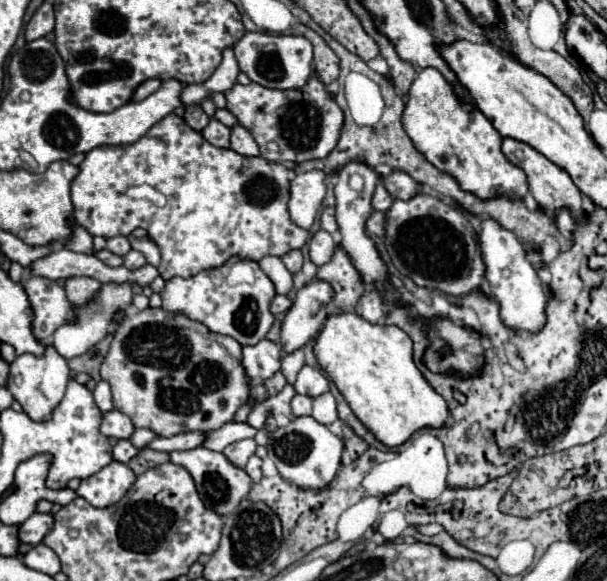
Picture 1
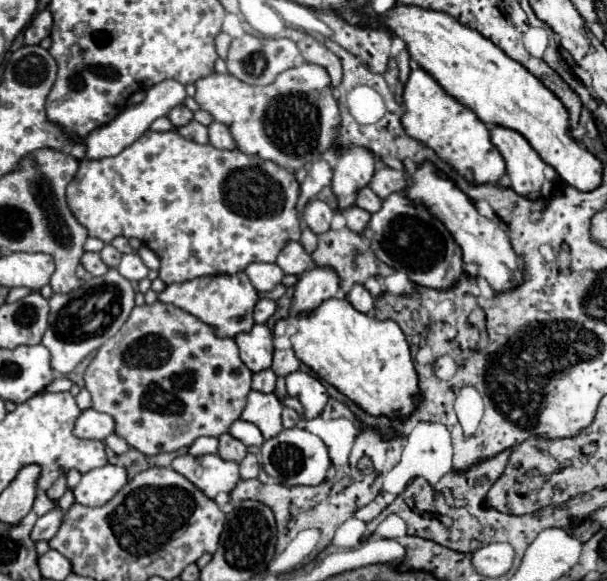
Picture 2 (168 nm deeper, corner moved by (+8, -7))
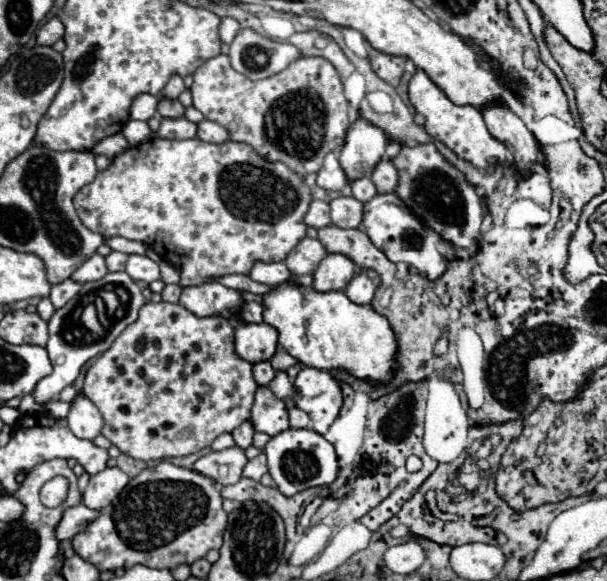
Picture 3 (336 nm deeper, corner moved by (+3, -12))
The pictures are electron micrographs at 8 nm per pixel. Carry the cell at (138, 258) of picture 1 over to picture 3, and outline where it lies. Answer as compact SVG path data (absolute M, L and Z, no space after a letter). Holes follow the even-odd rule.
M139 254L129 256L125 272L133 280L143 280L147 284L153 282L153 280L159 280L159 266L153 260L149 260L147 256L139 256Z

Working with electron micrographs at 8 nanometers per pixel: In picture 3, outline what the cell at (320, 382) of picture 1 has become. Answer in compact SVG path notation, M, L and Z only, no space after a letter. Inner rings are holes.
M301 368L301 372L295 378L293 404L309 414L315 432L327 432L327 428L339 414L341 402L341 388L329 372Z

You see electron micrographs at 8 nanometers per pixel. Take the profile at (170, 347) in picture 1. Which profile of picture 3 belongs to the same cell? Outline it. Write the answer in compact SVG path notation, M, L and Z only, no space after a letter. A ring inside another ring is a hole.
M147 302L141 312L139 318L135 320L135 324L127 326L123 330L123 334L113 342L113 346L103 352L95 364L91 364L91 368L85 374L85 386L83 386L83 394L99 408L99 412L103 414L105 426L103 426L103 436L107 440L111 440L123 454L137 458L137 460L165 460L165 458L175 458L175 456L187 456L187 454L195 454L207 446L211 446L211 442L225 432L233 432L239 424L243 424L243 420L249 420L251 416L251 406L253 406L253 396L255 396L257 384L253 380L253 366L243 360L241 356L237 356L235 352L235 340L233 340L233 326L227 318L223 316L209 316L209 318L199 318L193 312L189 312L187 308L183 308L181 304L169 304L169 302Z

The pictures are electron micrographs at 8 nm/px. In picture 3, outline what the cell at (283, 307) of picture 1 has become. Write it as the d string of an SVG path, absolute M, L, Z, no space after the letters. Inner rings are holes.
M245 302L243 304L243 308L241 308L241 318L245 320L245 322L255 322L255 324L259 324L259 322L263 322L263 304L259 304L259 302Z

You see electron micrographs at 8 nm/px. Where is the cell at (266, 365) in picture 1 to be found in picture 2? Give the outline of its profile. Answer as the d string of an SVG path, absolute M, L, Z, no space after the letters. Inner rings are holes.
M266 323L254 325L252 331L238 333L234 337L234 341L240 349L240 359L246 363L246 367L252 373L258 373L258 371L264 371L270 367L272 353L274 353L272 339L274 339L274 335Z

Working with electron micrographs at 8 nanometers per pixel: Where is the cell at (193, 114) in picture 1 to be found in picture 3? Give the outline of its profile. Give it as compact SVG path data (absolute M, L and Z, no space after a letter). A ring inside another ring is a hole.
M159 96L157 112L159 112L163 118L181 118L181 116L185 114L185 108L181 106L179 100L165 100L165 98Z

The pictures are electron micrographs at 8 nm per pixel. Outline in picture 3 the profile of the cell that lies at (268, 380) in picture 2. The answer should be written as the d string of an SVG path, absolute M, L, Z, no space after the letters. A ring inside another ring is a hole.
M259 362L259 364L253 366L253 378L255 378L255 382L257 382L259 386L269 386L271 380L275 378L275 374L277 374L277 372L271 368L269 362Z

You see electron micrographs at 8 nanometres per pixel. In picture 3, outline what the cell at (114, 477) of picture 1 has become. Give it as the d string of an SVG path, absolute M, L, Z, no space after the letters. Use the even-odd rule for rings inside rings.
M105 468L103 472L89 478L89 484L83 492L83 504L87 508L101 510L127 486L129 476L119 468Z

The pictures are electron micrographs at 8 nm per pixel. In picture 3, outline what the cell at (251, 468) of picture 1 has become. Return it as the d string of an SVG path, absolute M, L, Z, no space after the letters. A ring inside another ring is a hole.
M261 452L257 458L247 462L247 466L243 468L243 476L251 480L261 480L263 474L267 474L267 460L265 460L265 454Z

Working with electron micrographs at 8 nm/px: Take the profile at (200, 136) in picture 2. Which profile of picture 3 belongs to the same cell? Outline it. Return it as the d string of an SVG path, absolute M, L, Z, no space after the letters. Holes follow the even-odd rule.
M161 118L161 128L155 134L159 138L171 138L171 140L189 140L197 138L197 124L189 122L187 118Z

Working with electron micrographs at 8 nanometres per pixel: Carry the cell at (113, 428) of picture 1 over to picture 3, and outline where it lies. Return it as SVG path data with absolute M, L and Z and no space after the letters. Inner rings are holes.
M79 394L73 400L69 416L67 416L67 422L69 422L71 432L75 436L79 436L79 438L85 438L85 440L95 440L101 434L101 430L103 430L103 416L101 416L101 412L83 394Z

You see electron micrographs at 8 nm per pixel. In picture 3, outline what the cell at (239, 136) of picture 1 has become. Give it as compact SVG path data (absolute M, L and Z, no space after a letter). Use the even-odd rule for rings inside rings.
M205 120L205 122L199 122L199 132L197 132L197 138L203 140L203 142L211 142L211 144L225 144L229 142L229 132L217 124L217 122L211 122L211 120Z

